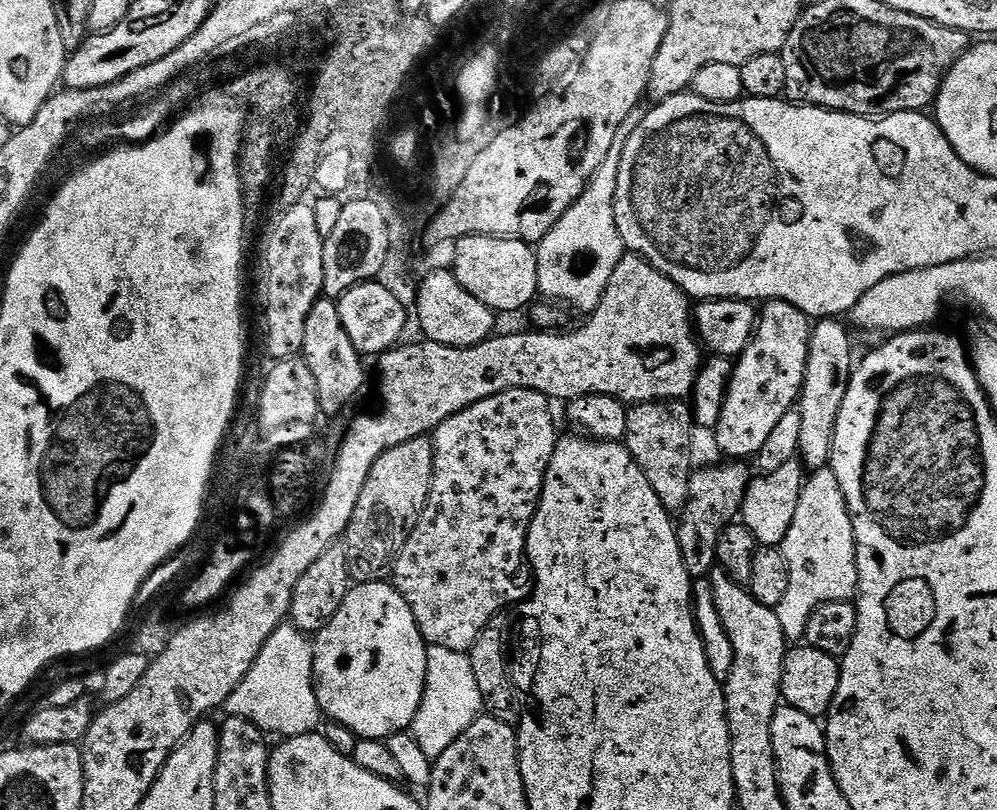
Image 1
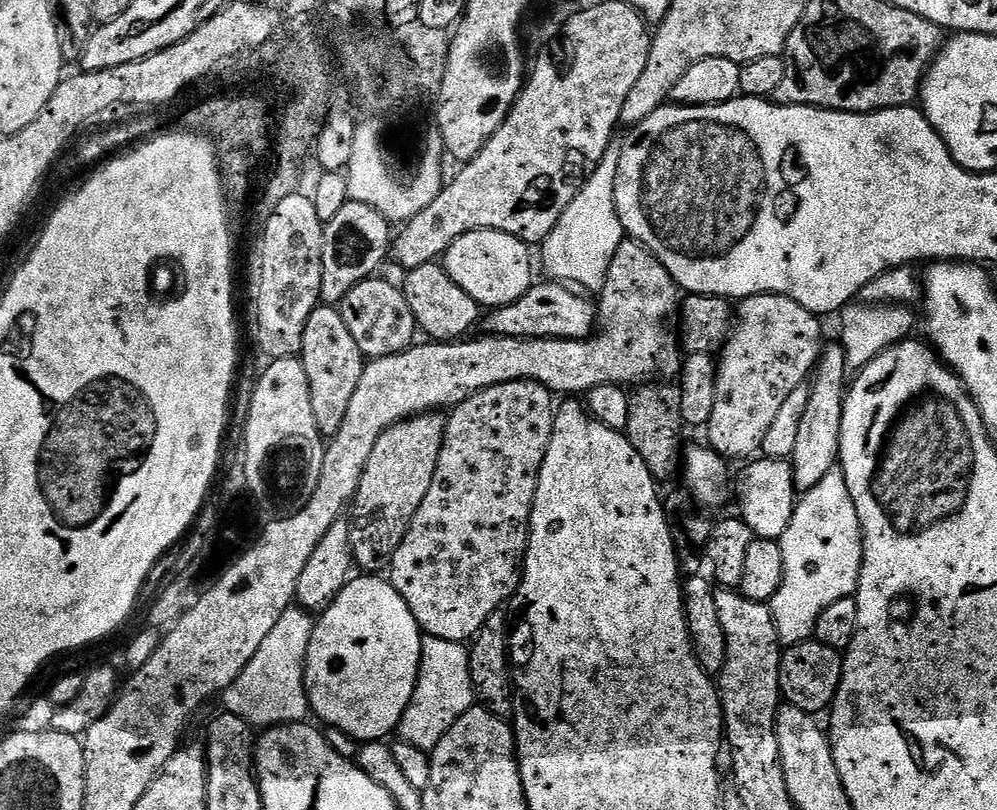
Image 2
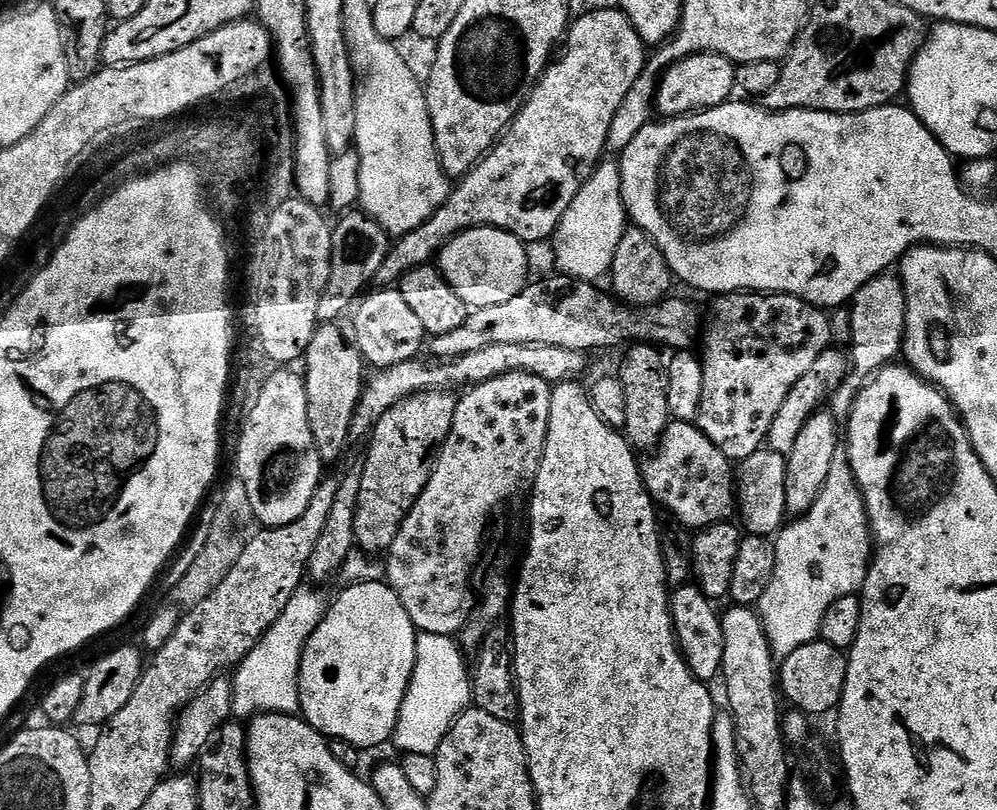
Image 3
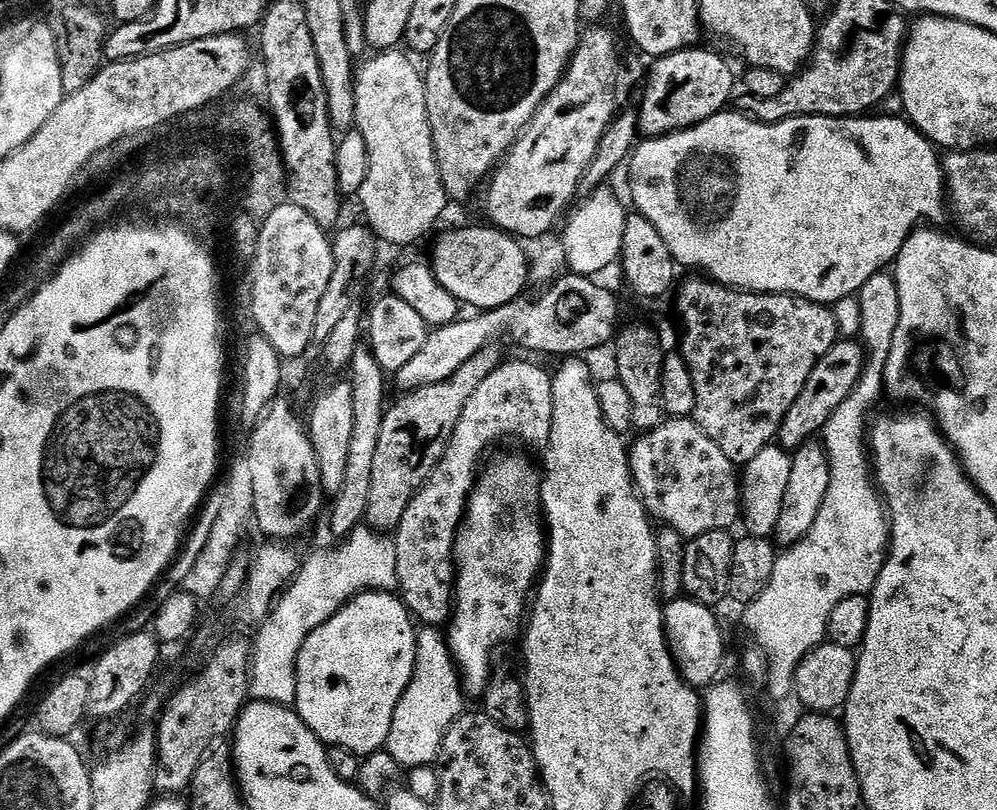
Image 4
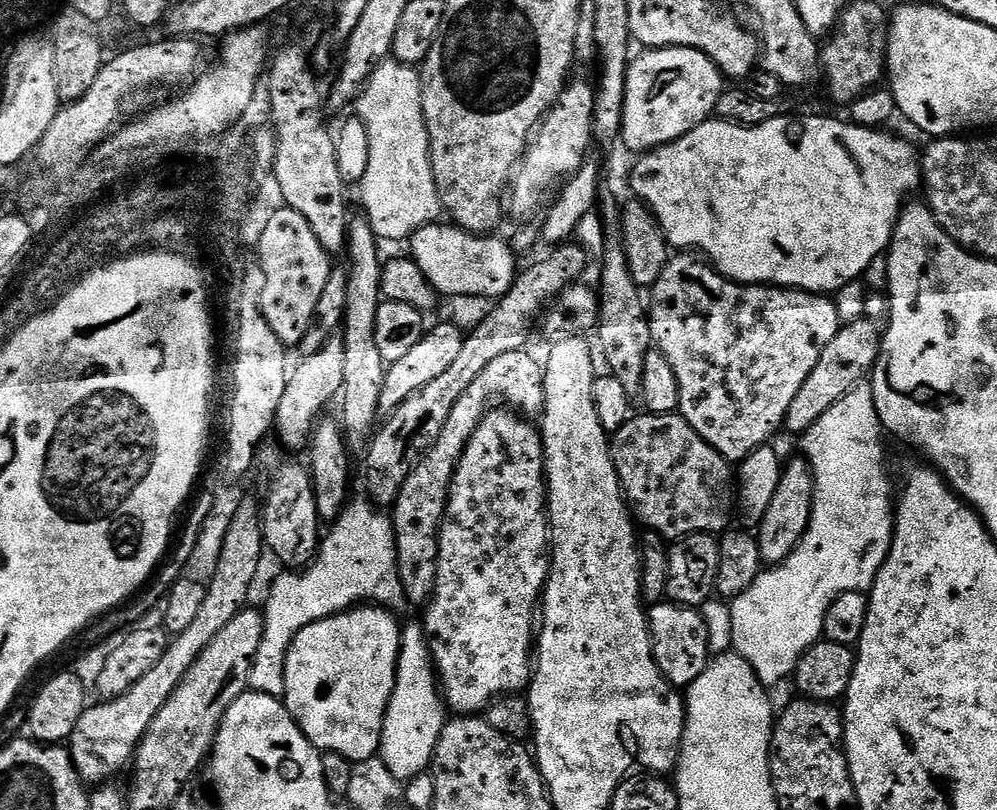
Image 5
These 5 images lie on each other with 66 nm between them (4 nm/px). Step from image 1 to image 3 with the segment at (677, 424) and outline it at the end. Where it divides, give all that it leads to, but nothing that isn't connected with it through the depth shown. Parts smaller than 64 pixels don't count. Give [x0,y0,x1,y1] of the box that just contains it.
[618,343,670,449]

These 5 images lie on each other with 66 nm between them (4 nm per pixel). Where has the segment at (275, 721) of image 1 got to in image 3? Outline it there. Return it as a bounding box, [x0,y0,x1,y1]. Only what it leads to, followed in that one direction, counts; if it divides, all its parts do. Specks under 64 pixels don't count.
[232,586,326,718]

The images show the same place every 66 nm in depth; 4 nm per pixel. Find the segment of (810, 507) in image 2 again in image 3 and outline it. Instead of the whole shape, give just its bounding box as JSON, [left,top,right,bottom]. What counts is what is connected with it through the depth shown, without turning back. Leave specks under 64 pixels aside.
[758,454,874,658]

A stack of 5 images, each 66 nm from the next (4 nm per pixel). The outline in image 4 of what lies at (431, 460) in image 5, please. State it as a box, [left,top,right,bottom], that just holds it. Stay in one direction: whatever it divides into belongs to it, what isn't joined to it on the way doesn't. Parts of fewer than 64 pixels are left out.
[394,359,553,626]

